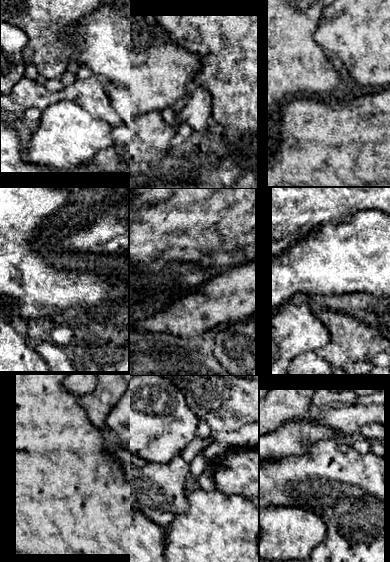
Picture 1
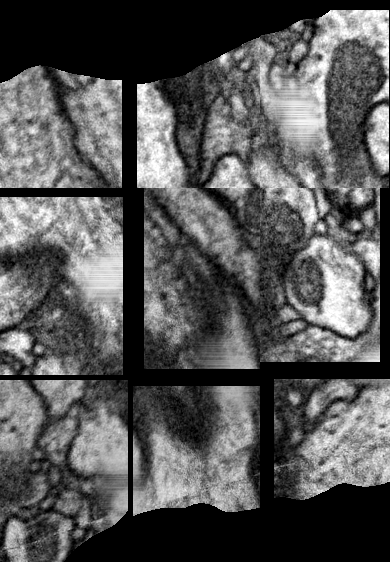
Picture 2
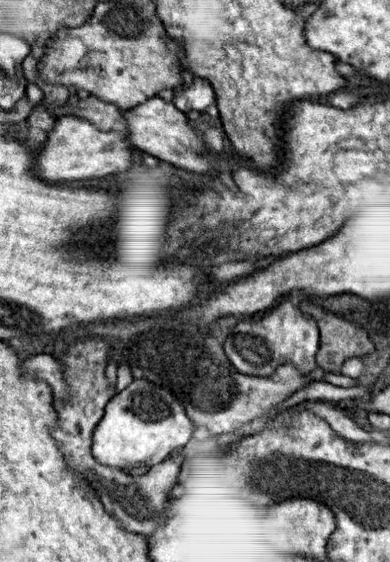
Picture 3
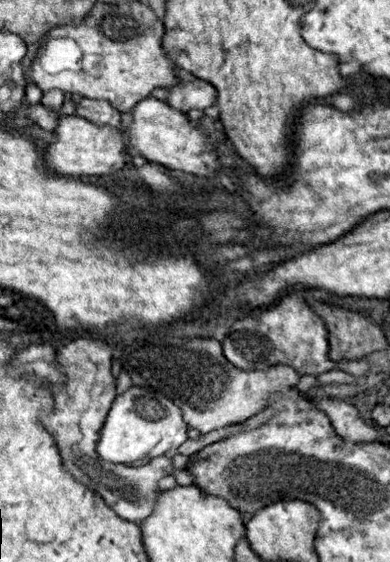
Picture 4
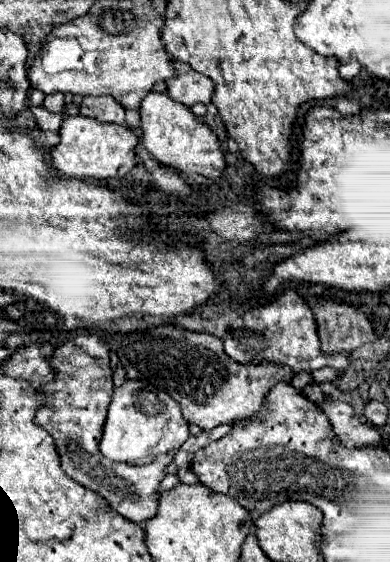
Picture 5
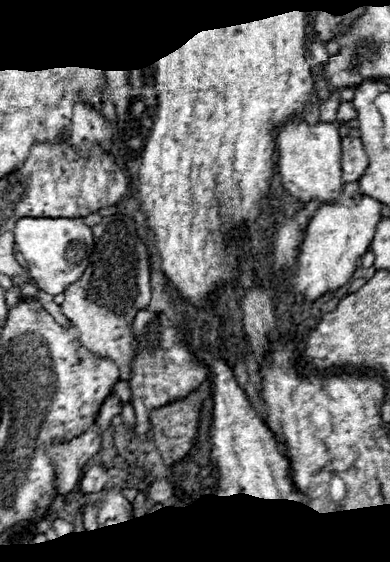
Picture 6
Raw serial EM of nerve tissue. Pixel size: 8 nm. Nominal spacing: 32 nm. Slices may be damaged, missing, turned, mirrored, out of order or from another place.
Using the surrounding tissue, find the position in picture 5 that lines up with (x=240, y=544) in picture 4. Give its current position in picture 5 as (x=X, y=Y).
(x=249, y=541)

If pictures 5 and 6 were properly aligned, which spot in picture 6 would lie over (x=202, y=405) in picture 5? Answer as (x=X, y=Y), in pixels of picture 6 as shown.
(x=84, y=300)

